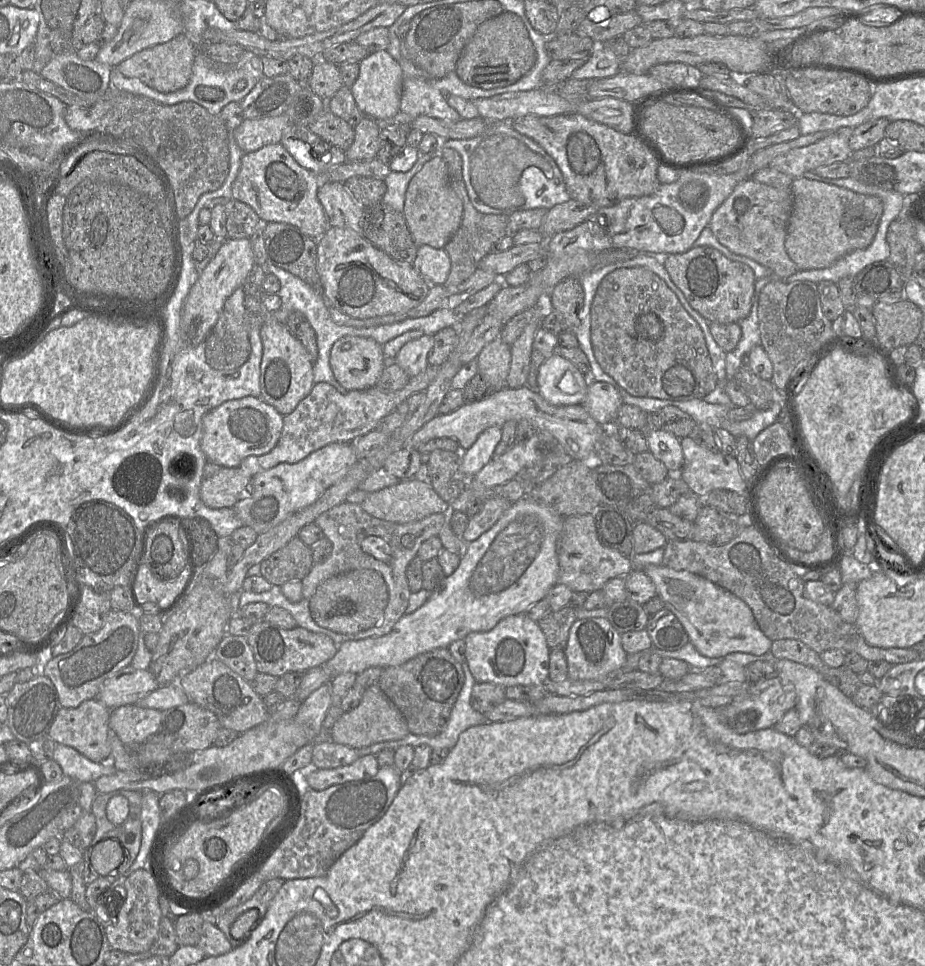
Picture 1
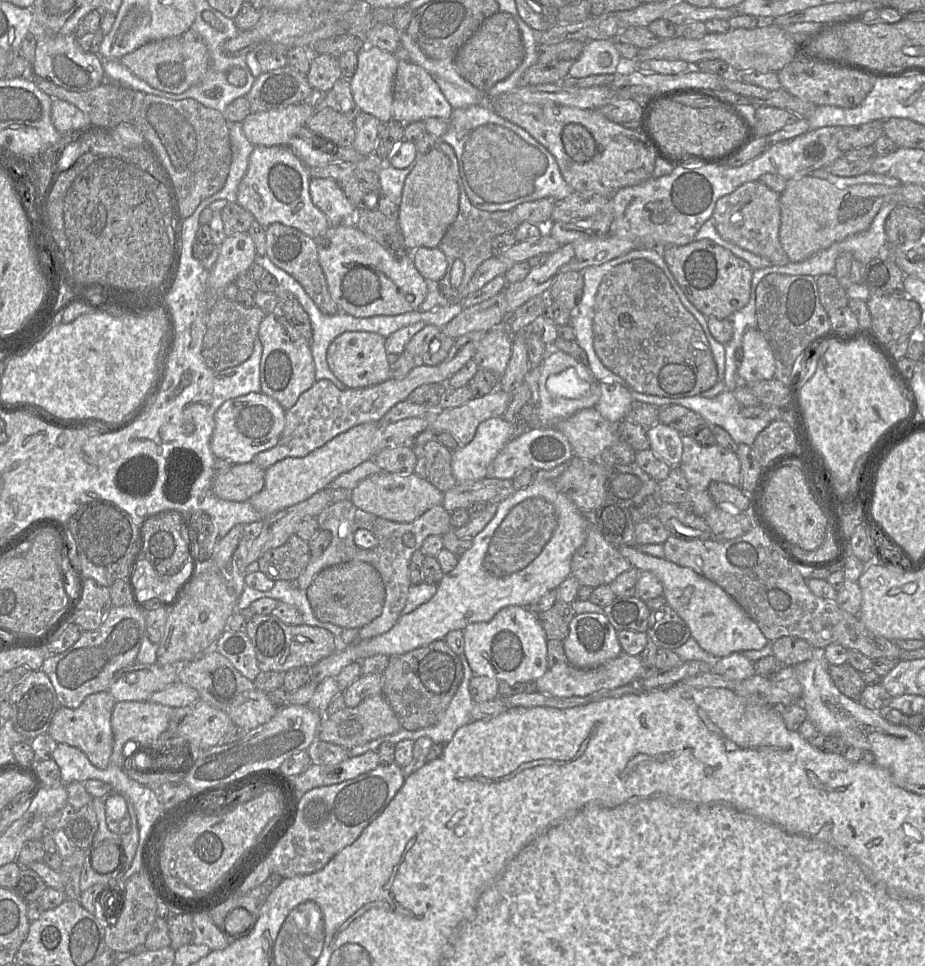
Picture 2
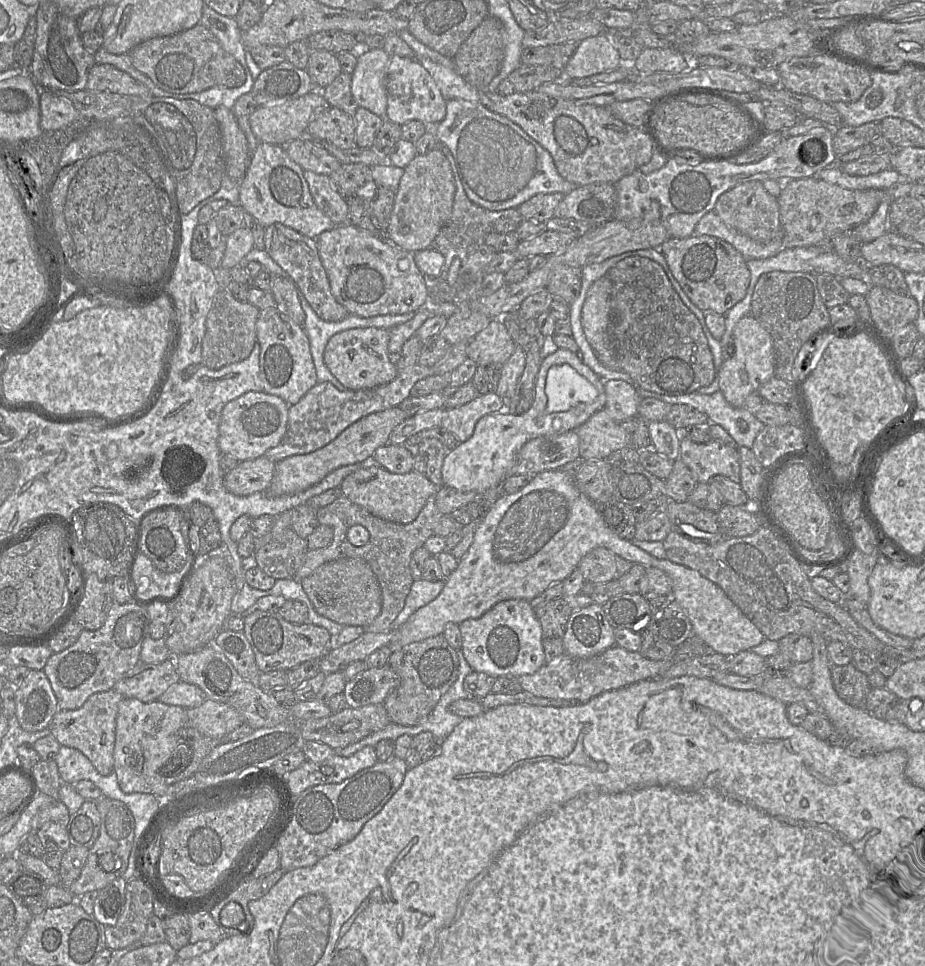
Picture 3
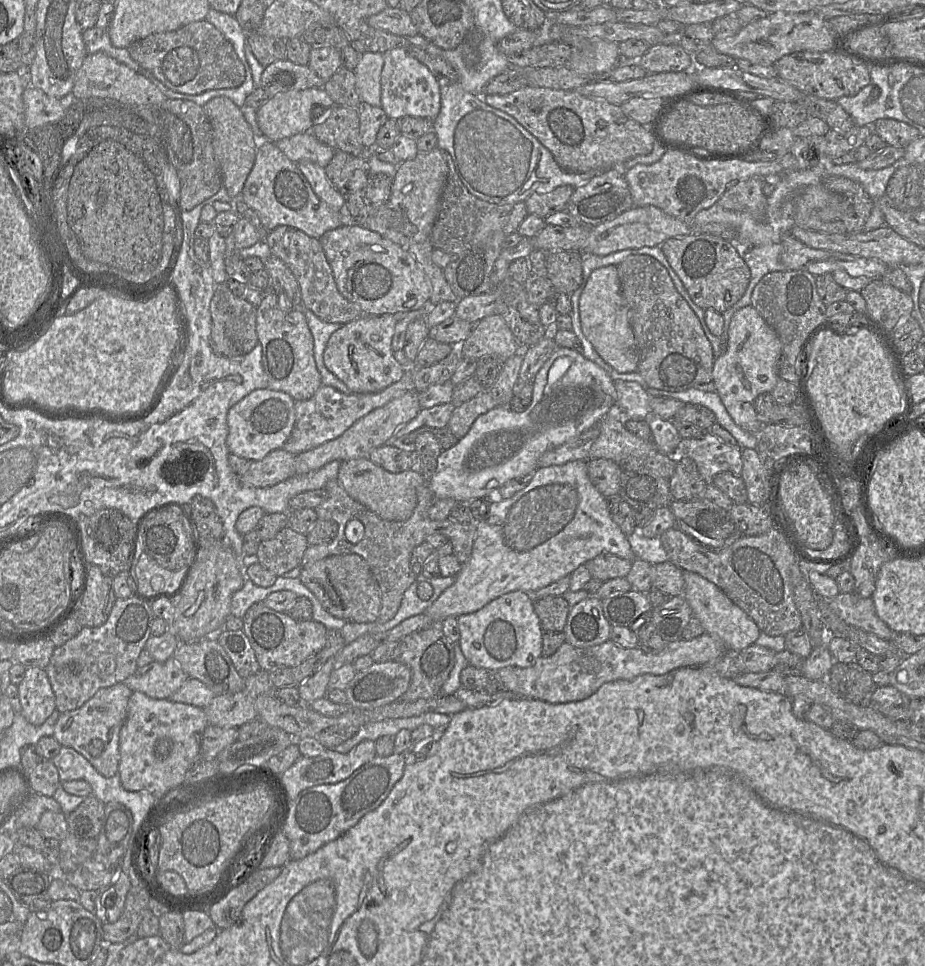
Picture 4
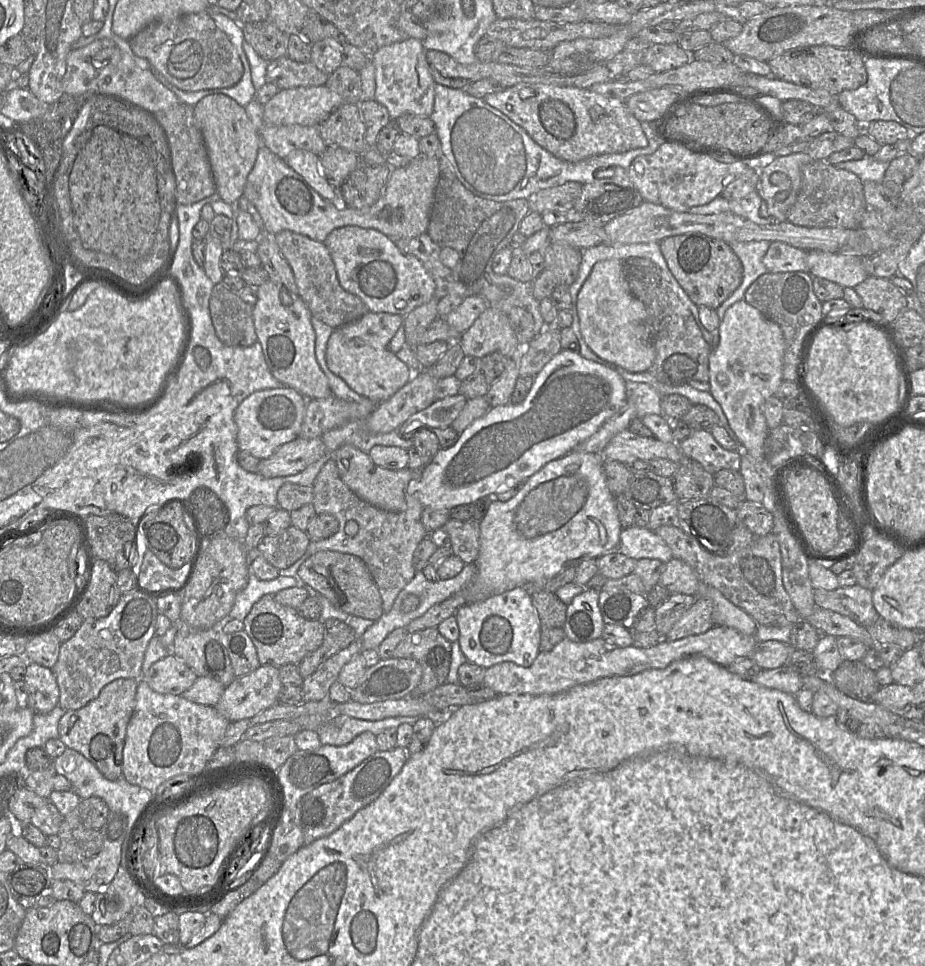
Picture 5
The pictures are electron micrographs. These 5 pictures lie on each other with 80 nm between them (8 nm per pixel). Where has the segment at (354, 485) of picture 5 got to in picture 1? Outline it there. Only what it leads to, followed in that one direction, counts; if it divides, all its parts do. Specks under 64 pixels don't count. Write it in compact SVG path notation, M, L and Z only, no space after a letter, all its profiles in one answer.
M415 477L400 480L395 485L368 493L360 506L376 518L399 524L414 522L430 514L450 512L449 504L436 493L432 485L419 481Z

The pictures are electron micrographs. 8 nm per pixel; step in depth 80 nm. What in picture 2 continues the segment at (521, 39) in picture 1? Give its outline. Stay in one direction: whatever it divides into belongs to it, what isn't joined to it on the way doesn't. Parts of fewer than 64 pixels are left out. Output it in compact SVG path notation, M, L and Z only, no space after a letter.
M497 12L486 18L479 29L458 51L454 64L459 74L481 92L487 92L497 82L510 76L525 57L520 29L514 17L507 12Z

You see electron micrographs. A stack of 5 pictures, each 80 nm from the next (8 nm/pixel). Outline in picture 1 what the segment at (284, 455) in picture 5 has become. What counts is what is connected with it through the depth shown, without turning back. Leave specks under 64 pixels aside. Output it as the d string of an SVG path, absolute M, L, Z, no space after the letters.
M222 467L210 478L203 477L200 498L210 508L233 507L239 500L239 494L247 490L252 477L244 473L240 467Z

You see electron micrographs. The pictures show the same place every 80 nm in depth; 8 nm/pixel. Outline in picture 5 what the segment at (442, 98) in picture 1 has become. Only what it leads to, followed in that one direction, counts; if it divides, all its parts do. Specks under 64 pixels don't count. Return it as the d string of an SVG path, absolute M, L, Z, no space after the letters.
M408 38L381 47L370 56L370 59L375 67L375 100L387 108L391 120L397 120L403 114L415 114L421 117L432 115L436 82L421 40Z

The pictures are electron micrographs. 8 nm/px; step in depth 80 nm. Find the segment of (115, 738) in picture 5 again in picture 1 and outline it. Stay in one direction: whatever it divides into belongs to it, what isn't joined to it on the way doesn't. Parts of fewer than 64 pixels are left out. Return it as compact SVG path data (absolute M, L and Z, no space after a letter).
M97 698L86 700L77 708L61 707L48 731L48 737L57 744L74 748L93 762L109 762L109 718L110 709Z

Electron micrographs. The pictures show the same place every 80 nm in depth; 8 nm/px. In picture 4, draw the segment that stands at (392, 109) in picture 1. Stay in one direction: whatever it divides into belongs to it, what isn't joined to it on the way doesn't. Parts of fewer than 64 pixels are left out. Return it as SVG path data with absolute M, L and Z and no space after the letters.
M362 53L354 70L356 90L360 100L372 106L381 106L381 72L384 65L383 53Z

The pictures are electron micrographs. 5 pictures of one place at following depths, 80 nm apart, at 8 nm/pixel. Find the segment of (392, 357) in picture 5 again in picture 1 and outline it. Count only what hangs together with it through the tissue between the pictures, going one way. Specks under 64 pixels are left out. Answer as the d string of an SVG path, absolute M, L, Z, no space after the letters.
M344 336L333 344L329 363L339 384L356 391L377 384L385 369L384 358L383 347L375 340Z

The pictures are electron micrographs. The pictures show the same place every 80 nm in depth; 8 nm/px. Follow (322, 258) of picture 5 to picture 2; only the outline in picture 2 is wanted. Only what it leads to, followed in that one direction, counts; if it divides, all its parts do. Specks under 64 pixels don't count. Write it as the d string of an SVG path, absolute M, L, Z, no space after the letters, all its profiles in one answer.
M281 223L270 224L265 229L265 235L265 249L268 258L301 284L322 313L332 315L340 312L330 295L325 275L318 262L315 240L293 227Z

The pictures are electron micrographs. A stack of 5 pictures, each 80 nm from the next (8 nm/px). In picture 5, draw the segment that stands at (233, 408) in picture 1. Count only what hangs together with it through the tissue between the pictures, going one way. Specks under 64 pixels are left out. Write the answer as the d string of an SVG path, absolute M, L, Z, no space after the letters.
M290 387L259 390L246 397L234 411L239 450L261 459L269 458L281 445L299 437L307 399Z

